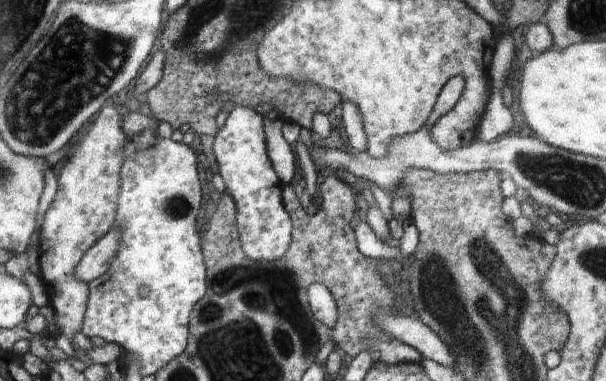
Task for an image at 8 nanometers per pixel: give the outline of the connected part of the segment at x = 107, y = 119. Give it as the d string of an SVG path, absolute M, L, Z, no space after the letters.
M105 104L98 112L97 118L91 126L91 130L85 134L75 156L69 159L65 167L61 170L58 179L57 193L53 202L45 214L43 214L43 224L39 230L39 245L37 250L37 260L41 268L40 280L46 287L49 304L54 308L54 324L56 328L52 331L55 337L65 336L70 342L73 340L75 330L82 332L81 323L85 311L87 310L88 283L79 282L73 274L75 266L79 264L81 257L115 225L115 213L117 202L119 202L119 185L121 180L121 166L125 162L123 146L125 146L126 134L122 131L120 115L113 105Z

